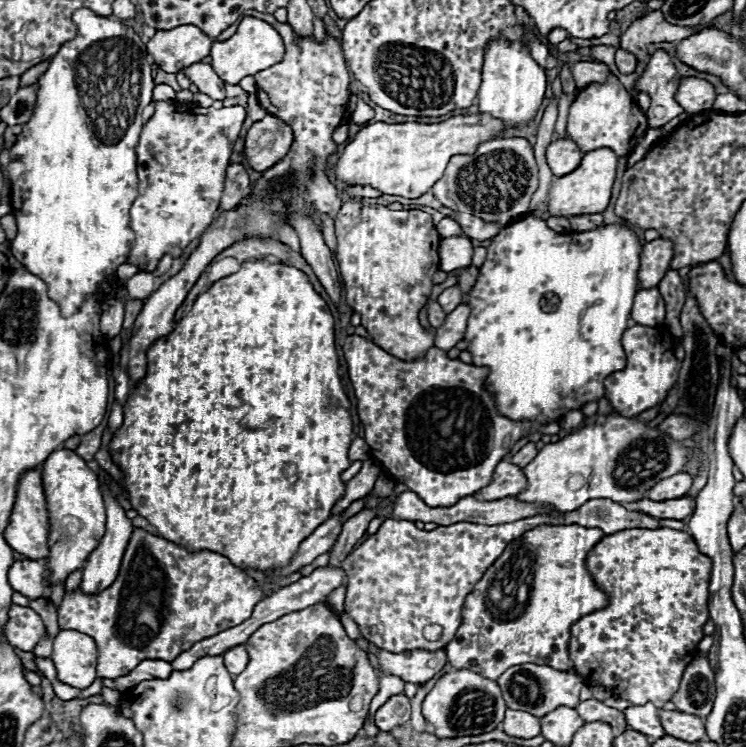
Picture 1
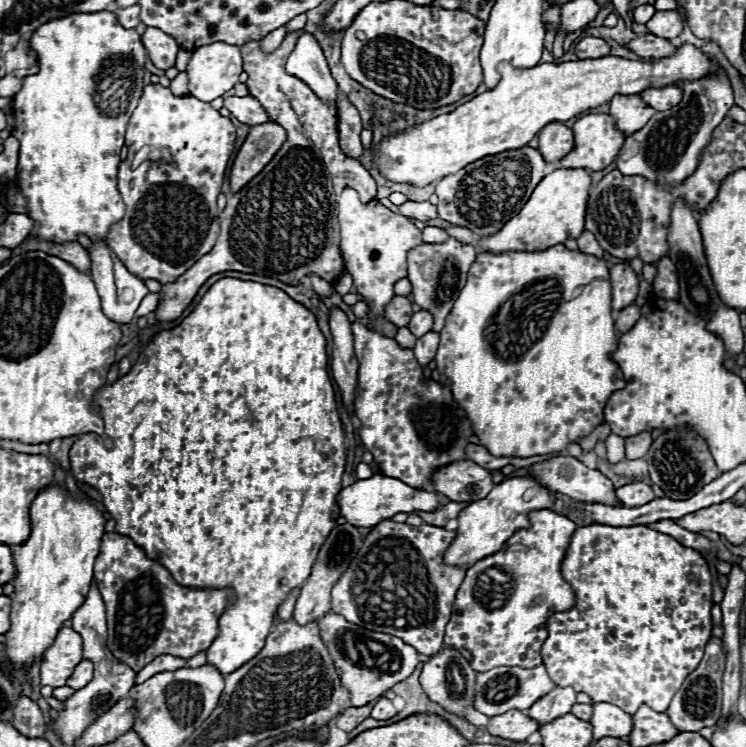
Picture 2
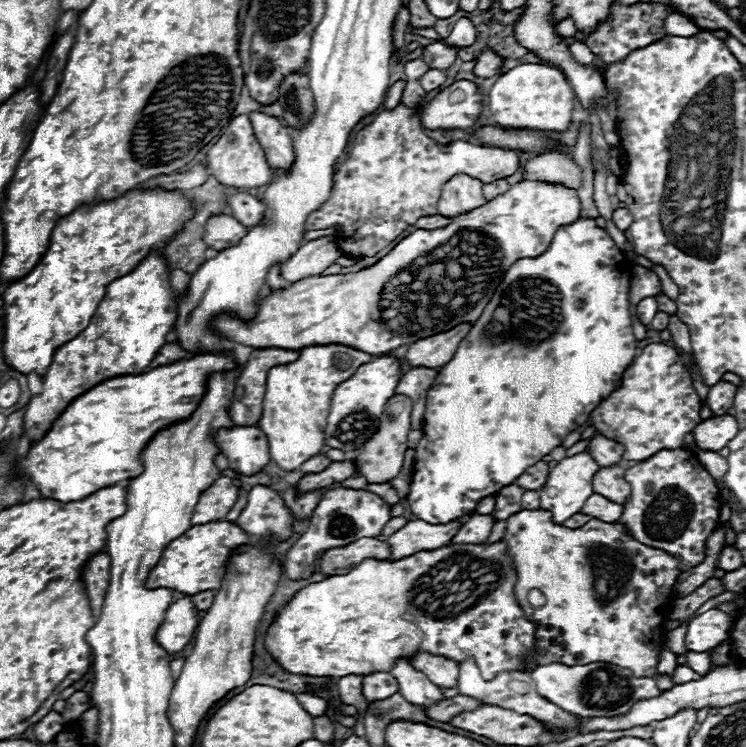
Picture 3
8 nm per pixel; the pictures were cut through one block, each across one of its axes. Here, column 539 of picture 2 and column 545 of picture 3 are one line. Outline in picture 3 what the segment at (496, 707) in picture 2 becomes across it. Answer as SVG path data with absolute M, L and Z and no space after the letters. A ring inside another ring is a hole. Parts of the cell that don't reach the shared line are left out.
M590 662L590 664L548 664L536 668L530 678L536 684L536 692L548 702L560 706L562 710L576 716L592 716L592 714L624 714L632 708L640 698L652 698L660 694L654 678L636 678L630 670L620 668L616 664L606 662Z

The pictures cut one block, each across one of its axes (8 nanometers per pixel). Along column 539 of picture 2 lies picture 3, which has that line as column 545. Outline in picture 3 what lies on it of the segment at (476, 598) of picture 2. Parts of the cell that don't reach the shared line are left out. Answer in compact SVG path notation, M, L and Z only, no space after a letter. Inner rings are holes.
M542 508L540 510L520 510L520 512L512 514L506 520L506 532L504 532L502 540L508 546L506 548L508 556L514 558L512 566L514 566L516 576L518 576L518 580L514 584L514 598L516 598L518 606L524 610L524 616L530 622L536 622L538 624L536 634L534 634L534 638L536 638L536 642L534 642L536 654L528 656L524 660L526 672L536 670L536 668L546 666L546 664L552 664L552 662L560 662L560 664L568 664L568 666L572 666L572 664L588 664L588 662L608 662L608 664L618 664L618 666L624 666L628 670L632 670L636 674L636 678L650 678L650 676L654 676L656 664L658 664L658 652L662 650L662 644L664 644L664 622L666 622L666 618L670 614L670 608L672 608L672 586L674 586L674 582L676 582L676 578L680 574L676 570L676 566L678 566L676 558L672 558L670 554L664 554L662 550L652 550L650 546L644 546L644 544L636 542L634 538L630 538L626 534L624 526L620 526L618 522L600 522L600 520L592 518L582 528L566 528L566 526L556 526L552 522L552 514L548 510L542 510ZM534 588L540 590L546 596L546 604L540 610L532 608L528 604L528 598L526 598L528 592L534 590Z

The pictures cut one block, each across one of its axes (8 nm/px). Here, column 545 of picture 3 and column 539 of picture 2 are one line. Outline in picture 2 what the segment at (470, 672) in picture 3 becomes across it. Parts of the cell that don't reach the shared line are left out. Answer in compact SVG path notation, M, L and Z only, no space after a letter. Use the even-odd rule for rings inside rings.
M554 686L544 698L536 700L532 704L532 708L526 710L526 714L530 718L536 718L536 722L546 724L546 722L552 722L552 720L568 714L574 704L576 704L576 692L572 688Z

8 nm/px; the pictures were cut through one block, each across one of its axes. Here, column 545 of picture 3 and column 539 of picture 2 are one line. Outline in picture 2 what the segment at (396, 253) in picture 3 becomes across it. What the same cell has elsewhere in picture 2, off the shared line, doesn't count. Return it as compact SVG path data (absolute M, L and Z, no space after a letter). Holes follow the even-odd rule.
M558 168L546 174L520 214L510 218L496 234L478 240L480 252L502 254L508 250L546 250L548 246L564 244L568 238L578 238L584 232L590 182L590 172L584 168Z

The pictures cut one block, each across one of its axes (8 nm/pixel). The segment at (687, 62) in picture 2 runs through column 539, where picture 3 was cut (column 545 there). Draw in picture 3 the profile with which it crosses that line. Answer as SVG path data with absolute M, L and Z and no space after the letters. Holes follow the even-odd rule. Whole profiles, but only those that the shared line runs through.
M520 64L498 76L488 92L488 112L506 130L564 132L572 124L574 92L560 70L548 64Z

